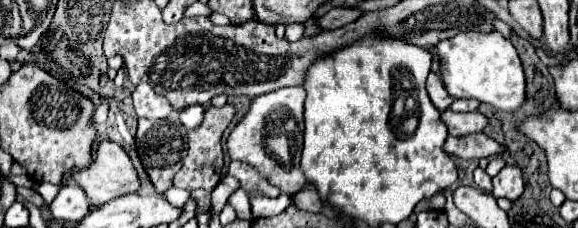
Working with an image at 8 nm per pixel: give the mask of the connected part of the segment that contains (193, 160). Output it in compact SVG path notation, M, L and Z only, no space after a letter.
M226 105L222 109L206 109L202 127L188 131L188 155L182 163L182 169L174 175L174 187L178 189L186 189L186 191L194 191L194 189L204 189L204 191L212 191L220 177L222 177L222 145L220 145L220 137L224 133L224 129L228 127L228 123L234 117L234 107Z

